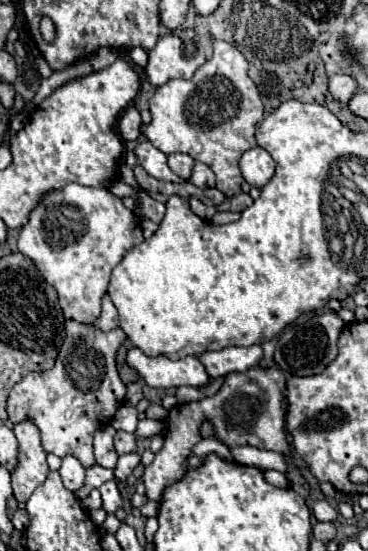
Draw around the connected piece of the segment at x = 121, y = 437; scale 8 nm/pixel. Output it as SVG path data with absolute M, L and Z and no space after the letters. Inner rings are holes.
M119 431L115 435L115 449L119 455L125 455L125 453L133 453L137 451L137 437L135 433L127 433L127 431Z

